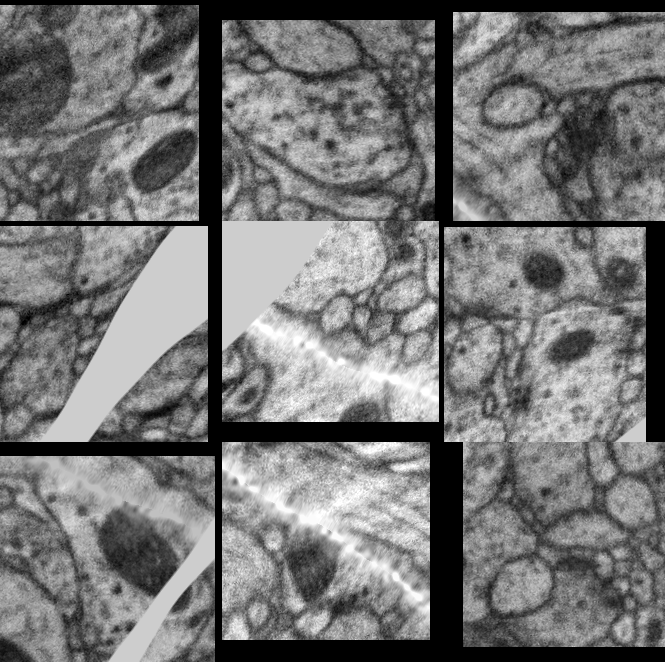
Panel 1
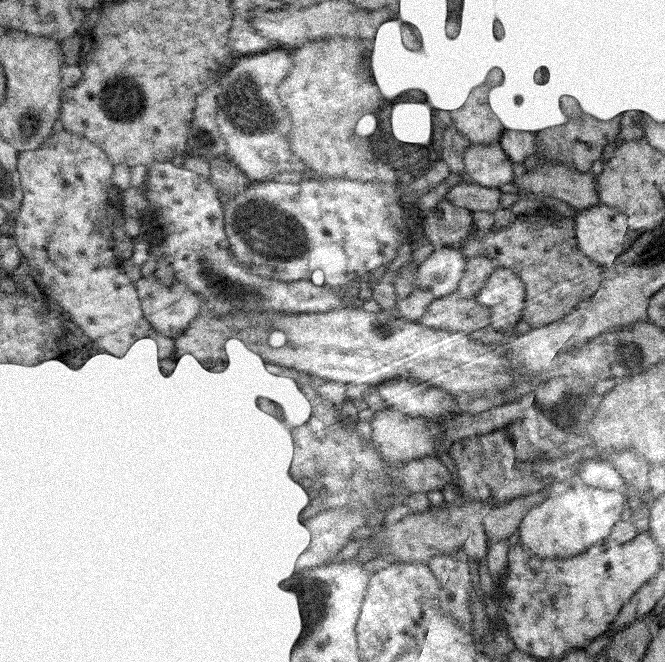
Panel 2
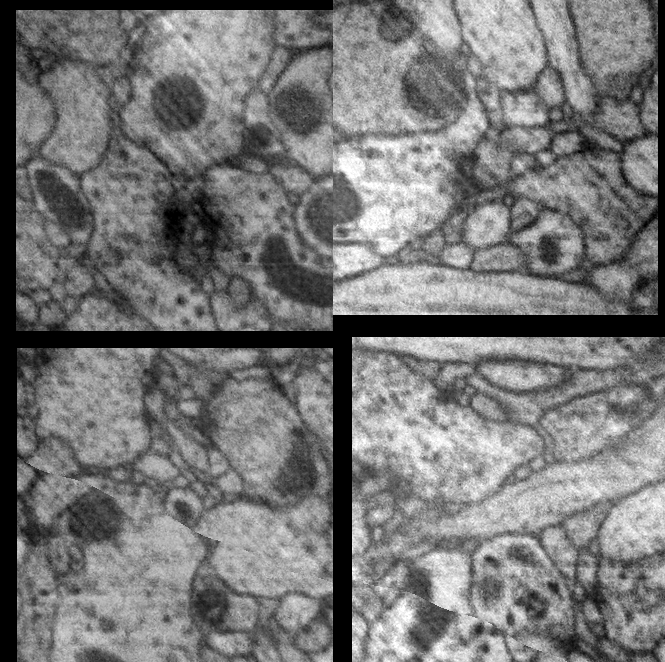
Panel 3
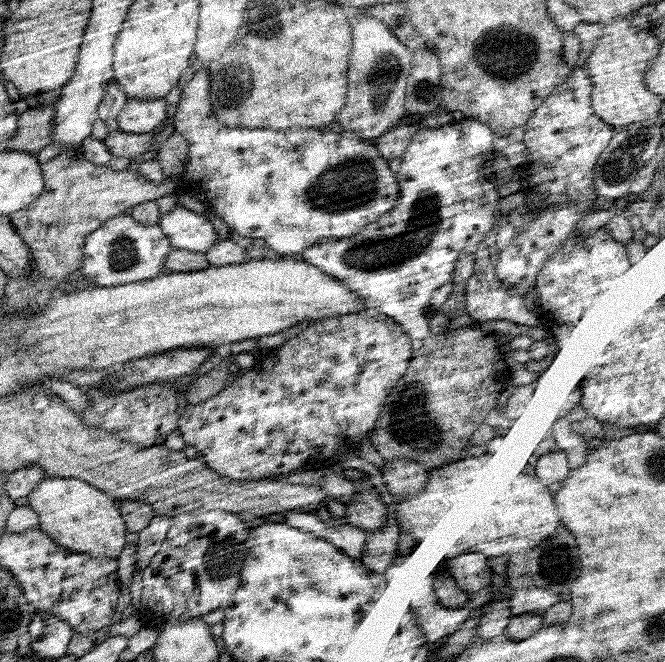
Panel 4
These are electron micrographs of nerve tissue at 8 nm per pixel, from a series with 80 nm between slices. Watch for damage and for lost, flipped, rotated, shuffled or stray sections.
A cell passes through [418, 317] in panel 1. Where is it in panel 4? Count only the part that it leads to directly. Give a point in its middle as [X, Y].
[533, 601]

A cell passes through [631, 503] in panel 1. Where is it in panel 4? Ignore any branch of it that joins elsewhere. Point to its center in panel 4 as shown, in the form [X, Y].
[144, 116]

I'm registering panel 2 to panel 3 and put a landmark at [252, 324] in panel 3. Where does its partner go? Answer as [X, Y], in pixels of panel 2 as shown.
[173, 323]

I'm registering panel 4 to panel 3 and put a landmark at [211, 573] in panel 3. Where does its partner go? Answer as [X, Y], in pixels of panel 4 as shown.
[554, 525]

